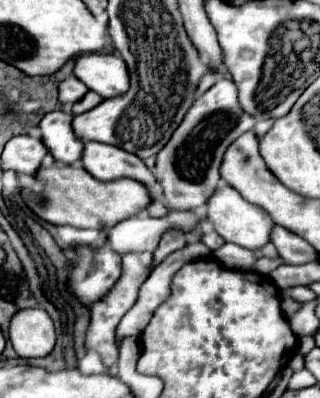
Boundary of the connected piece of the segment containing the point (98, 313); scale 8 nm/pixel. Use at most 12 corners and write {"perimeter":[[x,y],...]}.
{"perimeter":[[125,255],[113,289],[91,305],[87,349],[117,365],[115,327],[137,303],[153,255]]}

